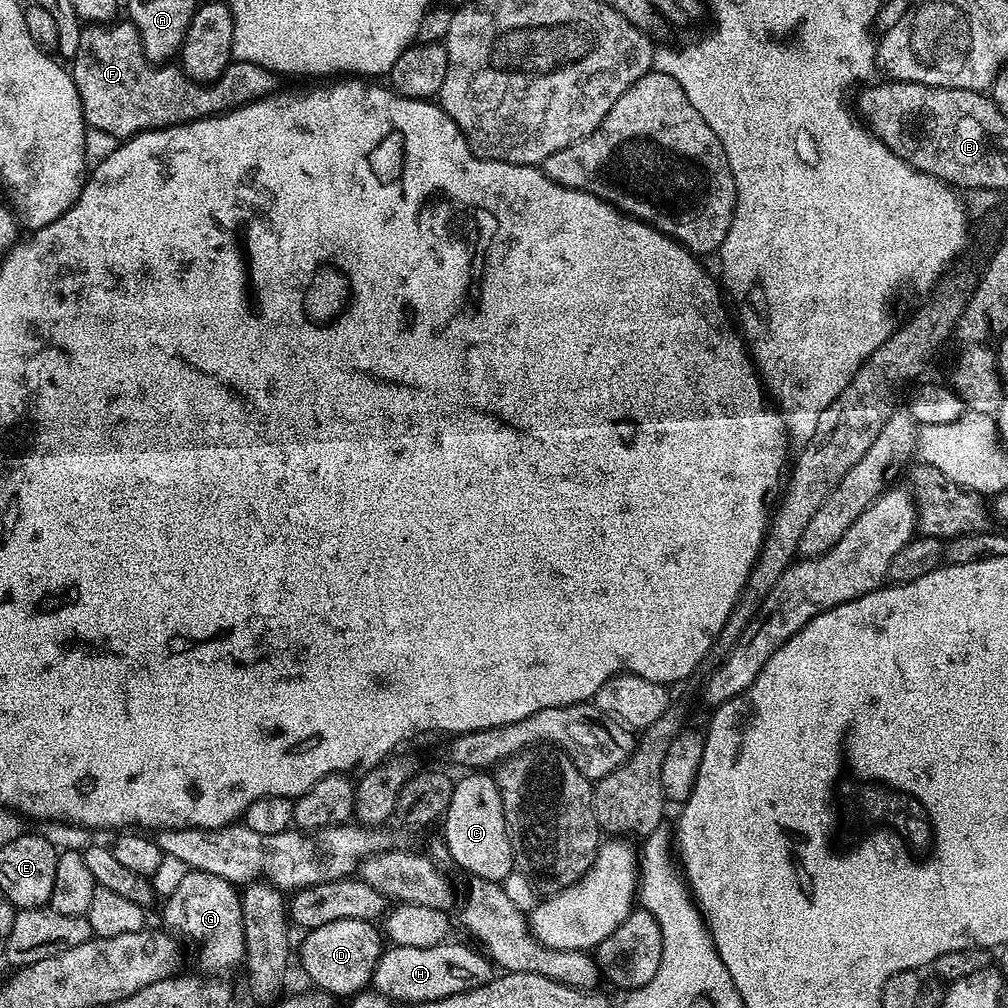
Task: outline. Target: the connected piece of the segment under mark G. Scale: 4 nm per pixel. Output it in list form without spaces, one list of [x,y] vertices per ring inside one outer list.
[[[188,871],[186,878],[163,901],[164,924],[169,933],[181,932],[200,947],[200,968],[204,974],[224,974],[244,962],[244,919],[237,885],[218,874]]]

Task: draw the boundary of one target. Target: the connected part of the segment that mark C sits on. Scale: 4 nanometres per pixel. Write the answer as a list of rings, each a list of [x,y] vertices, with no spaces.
[[[472,770],[464,774],[461,780],[457,779],[454,783],[454,794],[450,798],[450,806],[442,821],[442,827],[444,827],[444,840],[448,843],[448,852],[452,855],[453,862],[462,871],[469,872],[469,877],[502,882],[514,871],[512,847],[502,810],[502,794],[496,785],[495,775],[484,770]]]

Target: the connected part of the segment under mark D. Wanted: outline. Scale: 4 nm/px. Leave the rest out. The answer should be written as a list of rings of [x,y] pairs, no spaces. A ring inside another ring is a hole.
[[[339,920],[338,922],[326,922],[326,926],[305,931],[304,941],[298,944],[298,960],[304,967],[304,972],[313,980],[319,991],[333,997],[345,996],[351,998],[357,992],[363,992],[372,983],[372,975],[380,961],[380,955],[386,951],[386,941],[381,929],[375,923],[367,920]]]

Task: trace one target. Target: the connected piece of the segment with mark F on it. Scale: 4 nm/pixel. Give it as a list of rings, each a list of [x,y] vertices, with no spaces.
[[[127,18],[81,27],[78,50],[70,61],[72,81],[82,102],[84,123],[123,142],[129,136],[232,112],[277,91],[277,73],[254,62],[233,59],[213,84],[199,84],[172,62],[154,66],[142,50],[138,30]]]

